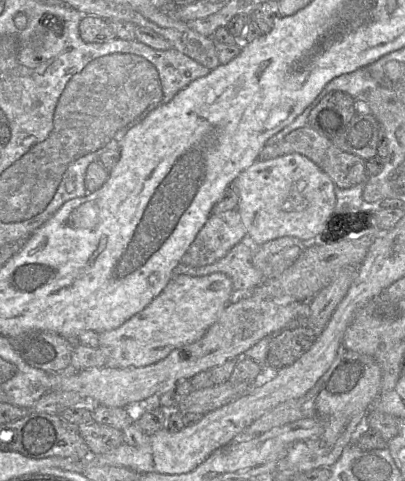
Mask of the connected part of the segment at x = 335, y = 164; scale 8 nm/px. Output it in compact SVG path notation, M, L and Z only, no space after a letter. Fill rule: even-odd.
M308 126L292 131L275 145L265 145L257 160L264 161L292 153L299 153L314 162L331 178L337 188L348 189L361 182L366 182L368 179L366 177L365 160L342 151L330 139Z

